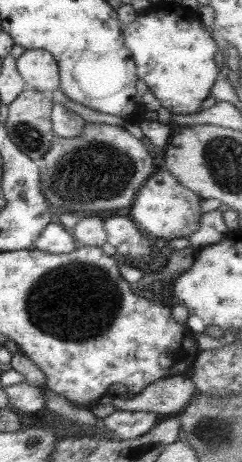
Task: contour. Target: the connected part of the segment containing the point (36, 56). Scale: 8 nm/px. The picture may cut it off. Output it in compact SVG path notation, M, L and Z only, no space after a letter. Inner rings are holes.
M25 50L16 59L16 68L28 89L50 94L60 89L60 69L57 60L45 50Z

